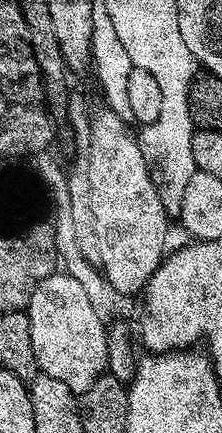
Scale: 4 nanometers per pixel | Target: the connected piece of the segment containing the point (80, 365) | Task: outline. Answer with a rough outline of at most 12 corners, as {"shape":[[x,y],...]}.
{"shape":[[53,271],[26,310],[37,370],[79,395],[106,373],[108,331]]}

